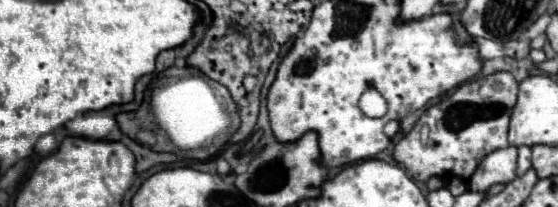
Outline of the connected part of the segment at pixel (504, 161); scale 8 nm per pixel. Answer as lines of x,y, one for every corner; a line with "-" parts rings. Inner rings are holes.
506,146
490,152
474,176
468,180
470,190
488,190
494,184
508,184
516,178
516,146

